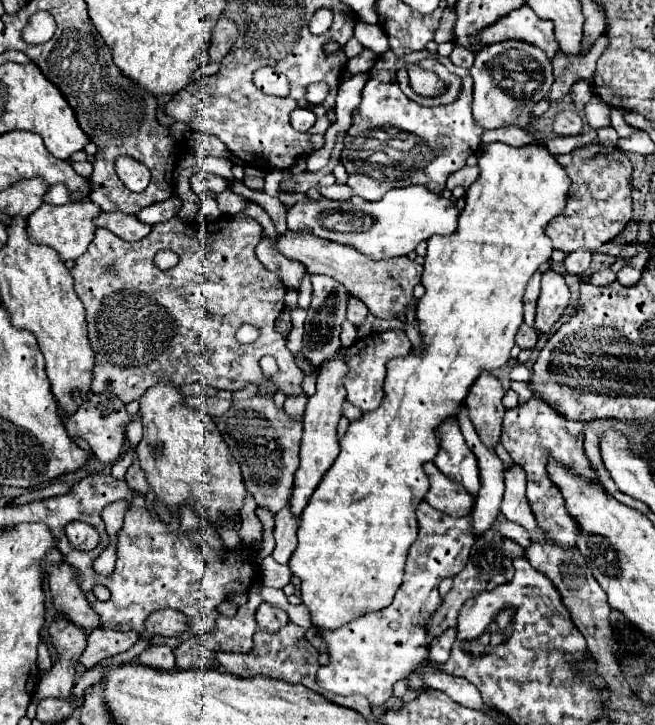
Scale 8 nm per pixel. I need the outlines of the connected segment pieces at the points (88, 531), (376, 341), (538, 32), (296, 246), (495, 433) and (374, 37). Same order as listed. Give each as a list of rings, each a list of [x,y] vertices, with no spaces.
[[[72,521],[66,525],[66,537],[70,541],[70,545],[74,549],[80,549],[80,551],[92,551],[96,543],[100,543],[100,535],[98,531],[84,523],[84,521]]]
[[[388,329],[384,333],[370,333],[354,343],[354,355],[348,355],[348,381],[344,387],[348,391],[348,401],[362,411],[372,411],[376,405],[382,403],[384,397],[384,377],[386,377],[386,363],[394,357],[404,357],[412,349],[406,333],[402,329]]]
[[[530,7],[516,9],[514,13],[502,17],[498,23],[484,29],[478,39],[488,45],[510,39],[526,41],[530,45],[540,47],[548,59],[554,59],[560,49],[554,39],[554,25],[550,21],[536,17],[536,13],[532,13]]]
[[[288,231],[286,235],[278,237],[276,247],[280,253],[284,253],[290,259],[300,261],[310,275],[328,275],[340,281],[350,295],[358,297],[366,303],[370,313],[380,319],[396,319],[396,315],[406,311],[406,305],[414,299],[412,291],[418,285],[422,277],[422,265],[408,257],[394,257],[388,261],[374,261],[370,257],[364,257],[362,253],[356,253],[356,249],[348,245],[340,245],[334,241],[326,241],[320,237],[314,237],[310,233],[294,233]]]
[[[482,373],[466,397],[470,421],[476,427],[480,441],[492,451],[502,433],[502,417],[506,411],[506,407],[502,405],[504,393],[506,389],[496,377],[492,377],[490,373]]]
[[[358,23],[356,25],[356,37],[360,39],[360,43],[374,51],[374,53],[384,53],[388,51],[388,37],[384,37],[384,31],[380,29],[380,25],[364,25],[364,23]]]

